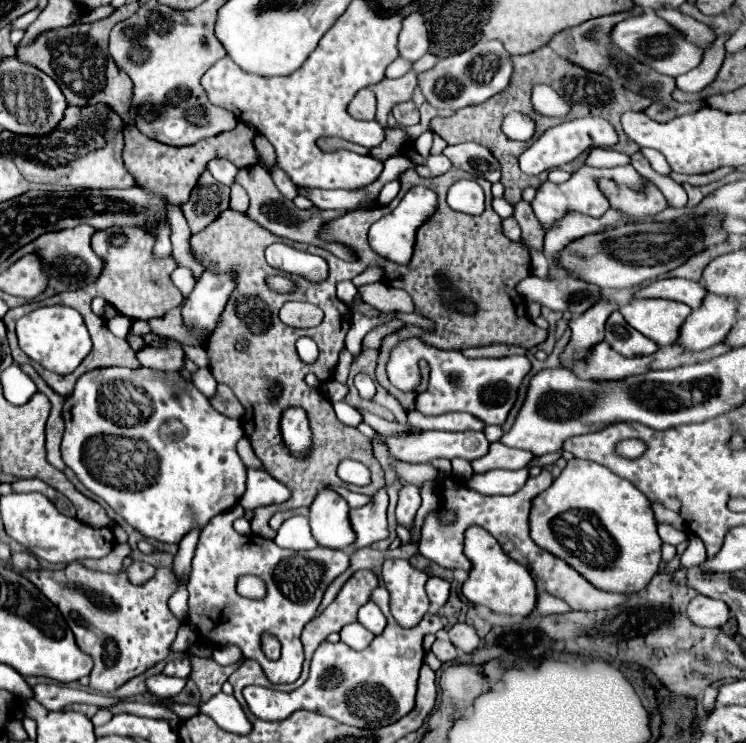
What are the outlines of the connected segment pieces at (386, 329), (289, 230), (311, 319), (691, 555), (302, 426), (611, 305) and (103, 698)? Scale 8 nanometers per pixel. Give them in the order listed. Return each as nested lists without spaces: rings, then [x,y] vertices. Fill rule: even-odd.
[[[388,321],[388,323],[380,325],[380,327],[374,327],[374,329],[372,329],[372,331],[370,331],[364,338],[362,343],[363,348],[368,347],[378,351],[380,349],[380,341],[382,341],[382,337],[390,335],[392,331],[396,331],[396,329],[402,327],[402,325],[404,325],[402,321]]]
[[[250,201],[250,207],[248,207],[246,215],[248,215],[252,221],[256,221],[260,227],[268,229],[270,233],[274,233],[274,235],[278,235],[278,237],[324,247],[324,249],[328,249],[332,255],[336,255],[336,257],[340,257],[340,259],[344,259],[344,261],[356,259],[356,255],[354,255],[352,249],[348,249],[348,247],[344,247],[344,245],[336,245],[336,243],[324,243],[324,241],[320,241],[320,239],[316,237],[316,235],[318,235],[318,229],[320,229],[326,221],[344,215],[342,211],[320,211],[318,207],[312,207],[312,209],[308,209],[308,211],[302,211],[302,209],[298,209],[292,201]]]
[[[286,302],[279,311],[279,318],[290,327],[314,327],[323,320],[323,311],[307,302]]]
[[[690,535],[688,549],[680,557],[682,567],[696,567],[696,565],[700,565],[704,561],[706,561],[706,547],[704,547],[704,543],[696,535]]]
[[[286,409],[280,421],[280,427],[282,427],[282,437],[288,449],[298,457],[304,455],[304,451],[308,451],[312,443],[308,417],[304,409]]]
[[[600,297],[600,303],[594,303],[588,311],[584,311],[580,317],[574,317],[568,321],[572,329],[572,339],[562,353],[562,365],[570,367],[574,359],[584,357],[588,347],[600,343],[604,339],[604,323],[608,315],[612,315],[618,309],[616,301]]]
[[[40,683],[33,687],[34,699],[51,711],[62,710],[75,703],[88,703],[99,707],[110,707],[121,702],[118,698],[102,694],[86,693],[66,685],[46,685]]]

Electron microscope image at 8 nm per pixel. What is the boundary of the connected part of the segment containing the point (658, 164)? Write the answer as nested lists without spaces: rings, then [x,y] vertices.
[[[640,149],[640,153],[650,161],[650,165],[652,165],[654,171],[658,171],[662,175],[668,175],[672,171],[670,165],[668,165],[668,161],[658,151],[654,151],[654,149]]]

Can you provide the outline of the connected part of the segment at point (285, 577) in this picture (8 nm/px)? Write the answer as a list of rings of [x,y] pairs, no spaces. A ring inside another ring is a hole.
[[[237,505],[225,512],[216,515],[200,533],[188,581],[188,621],[196,625],[198,635],[212,645],[238,645],[246,659],[262,665],[272,683],[294,683],[300,677],[304,661],[300,631],[314,617],[326,587],[348,569],[350,557],[344,549],[318,545],[310,551],[292,551],[280,549],[274,541],[258,535],[238,535],[233,522],[244,516],[244,510]],[[244,569],[246,575],[256,575],[266,583],[264,599],[248,599],[236,591]],[[266,633],[282,645],[278,661],[270,661],[262,651],[262,635]]]

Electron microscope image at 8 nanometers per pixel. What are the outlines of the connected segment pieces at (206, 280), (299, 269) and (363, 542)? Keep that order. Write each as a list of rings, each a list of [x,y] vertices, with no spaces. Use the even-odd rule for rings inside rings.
[[[204,271],[202,279],[196,283],[194,291],[182,305],[184,323],[190,327],[208,329],[210,335],[232,289],[232,275],[212,275],[210,271]]]
[[[274,243],[265,251],[268,264],[290,275],[300,275],[310,283],[322,283],[328,277],[328,263],[310,253],[302,253],[284,243]]]
[[[380,489],[368,505],[360,509],[350,509],[350,523],[356,533],[356,543],[352,545],[354,549],[370,547],[372,543],[388,537],[386,507],[388,507],[388,495],[386,489]]]

